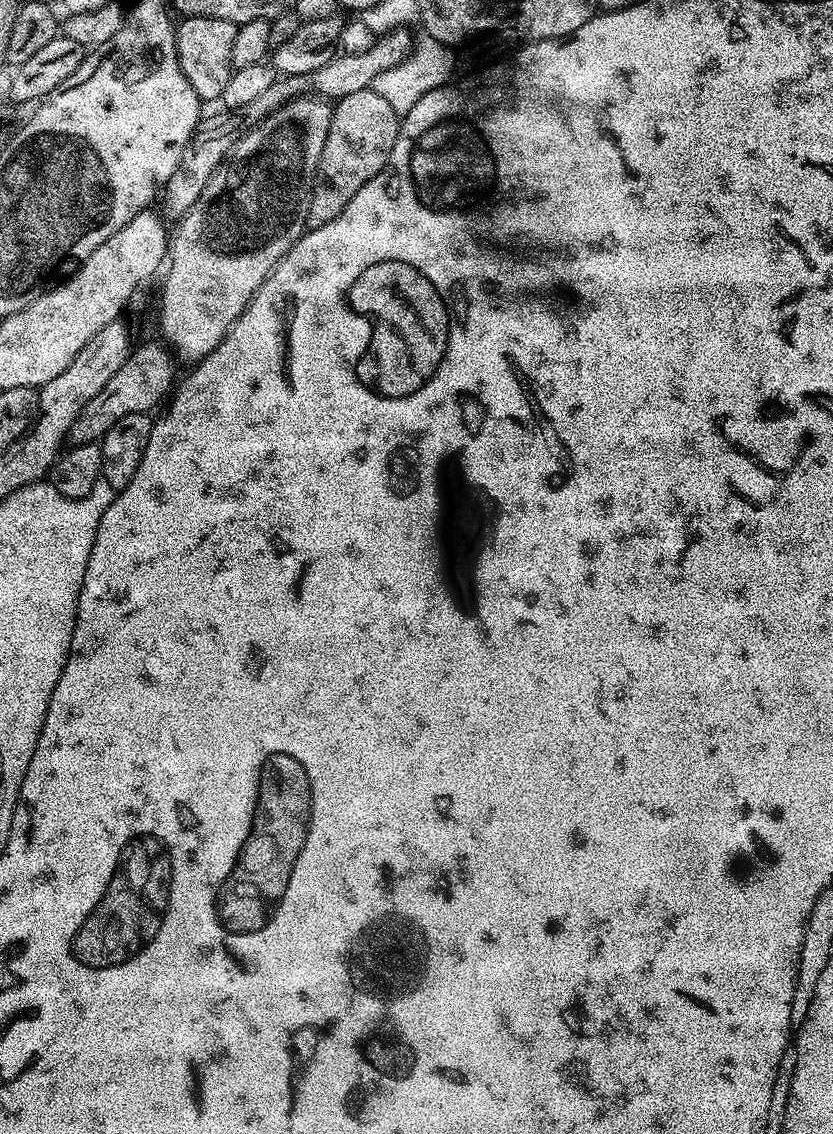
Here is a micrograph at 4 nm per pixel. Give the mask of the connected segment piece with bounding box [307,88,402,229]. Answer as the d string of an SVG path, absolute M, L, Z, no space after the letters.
M372 88L354 90L354 94L346 94L341 100L335 101L330 130L326 134L326 146L322 146L320 165L316 167L316 178L308 205L309 229L320 228L326 222L338 218L338 214L346 210L350 198L354 198L354 194L358 194L358 190L362 190L362 186L370 182L370 178L384 169L390 158L390 150L394 150L394 142L398 142L401 119L401 113L396 112L394 106L390 106L390 102L386 102L386 98L382 98L382 94Z

